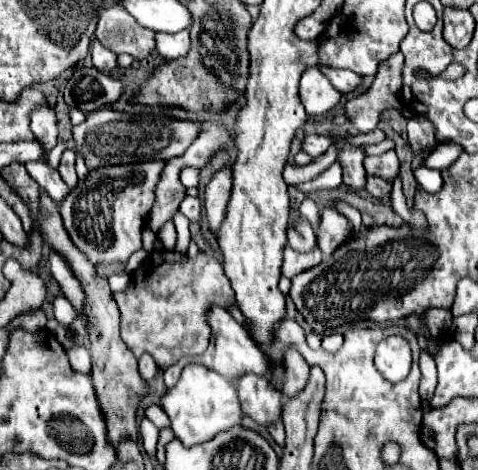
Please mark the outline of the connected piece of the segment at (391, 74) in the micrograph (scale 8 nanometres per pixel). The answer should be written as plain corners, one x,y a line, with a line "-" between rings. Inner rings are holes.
391,55
377,71
373,85
365,95
353,97
345,103
347,119
361,131
369,133
377,127
383,111
391,107
401,107
401,71
403,71
403,55

